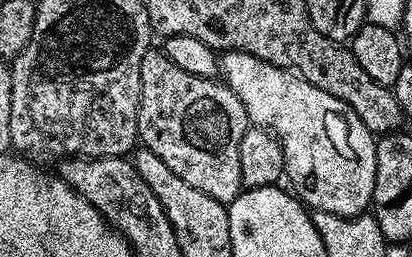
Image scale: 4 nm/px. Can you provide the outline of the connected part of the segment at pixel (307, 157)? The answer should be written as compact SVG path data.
M222 52L220 56L220 76L226 87L231 88L236 94L236 98L240 98L240 102L246 111L247 121L251 125L266 129L280 142L282 153L284 154L284 166L286 167L285 179L287 181L290 179L291 185L289 184L289 187L292 189L293 195L297 196L307 209L344 217L356 217L363 215L371 207L374 198L374 187L376 186L376 136L375 133L366 136L368 129L364 126L364 122L348 105L340 102L340 98L332 98L332 94L312 86L312 82L304 82L304 78L300 78L295 72L272 66L268 62L264 62L247 52Z

